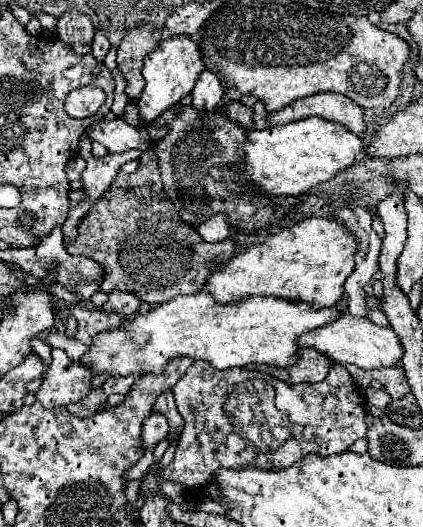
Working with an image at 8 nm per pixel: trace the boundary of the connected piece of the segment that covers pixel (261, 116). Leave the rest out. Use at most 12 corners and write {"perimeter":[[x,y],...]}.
{"perimeter":[[263,102],[253,106],[255,110],[255,130],[267,128],[267,116]]}

